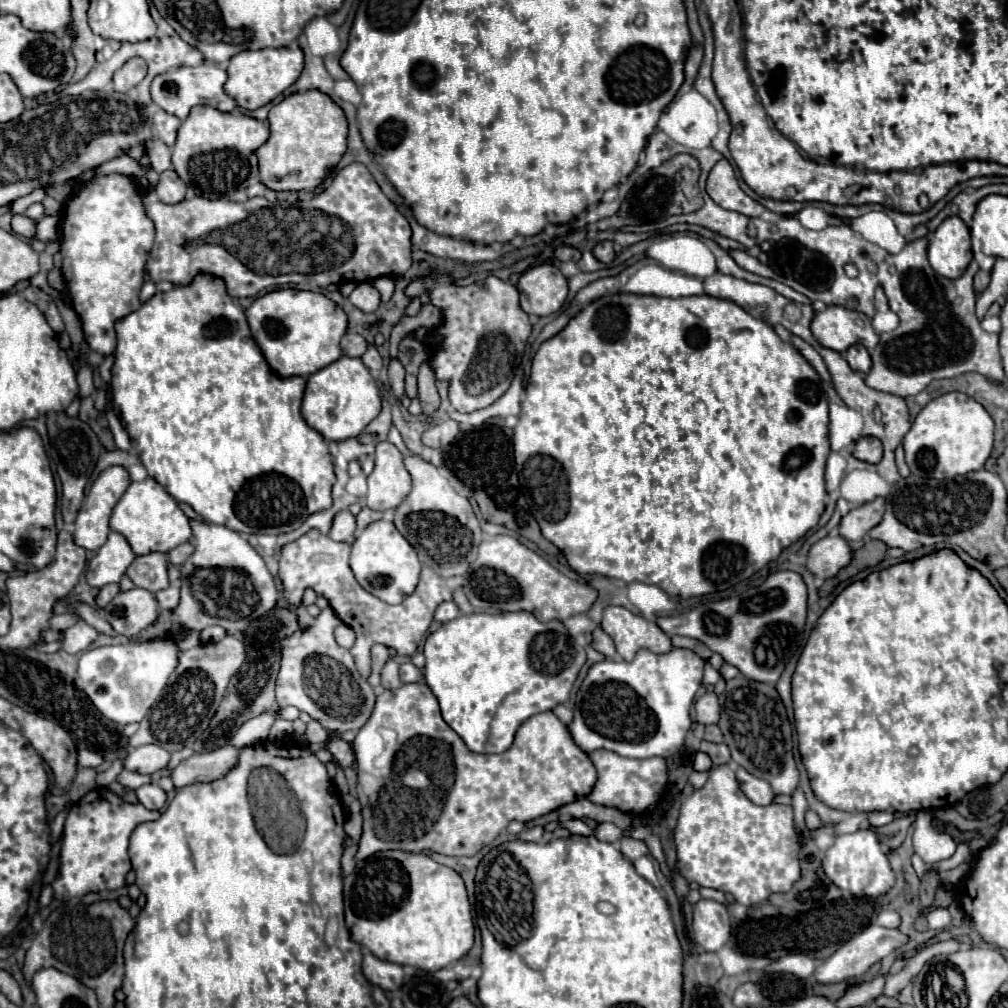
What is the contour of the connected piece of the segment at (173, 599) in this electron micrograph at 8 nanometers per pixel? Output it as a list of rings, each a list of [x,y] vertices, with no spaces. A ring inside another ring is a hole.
[[[170,585],[168,589],[162,589],[156,593],[156,599],[158,599],[158,605],[160,609],[168,609],[172,611],[178,603],[180,603],[180,589],[176,585]]]

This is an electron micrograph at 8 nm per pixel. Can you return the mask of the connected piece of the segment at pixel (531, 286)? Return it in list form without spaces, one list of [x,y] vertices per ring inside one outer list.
[[[554,265],[526,271],[518,283],[520,305],[528,315],[552,315],[568,297],[568,279]]]

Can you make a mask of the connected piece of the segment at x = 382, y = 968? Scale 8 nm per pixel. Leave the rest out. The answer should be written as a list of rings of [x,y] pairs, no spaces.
[[[364,951],[362,971],[372,985],[382,987],[384,991],[396,991],[402,985],[402,965],[382,961],[374,957],[370,951]]]

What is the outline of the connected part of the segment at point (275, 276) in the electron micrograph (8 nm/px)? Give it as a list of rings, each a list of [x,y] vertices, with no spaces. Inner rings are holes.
[[[362,163],[344,167],[328,189],[310,201],[280,203],[270,207],[252,207],[254,203],[208,201],[204,197],[184,199],[176,205],[146,203],[148,217],[156,225],[156,239],[148,259],[148,273],[154,283],[170,281],[174,285],[190,285],[198,273],[224,279],[230,297],[254,297],[272,285],[316,283],[328,287],[346,281],[374,281],[390,275],[398,277],[412,265],[412,229],[394,203],[380,191],[370,171]]]

